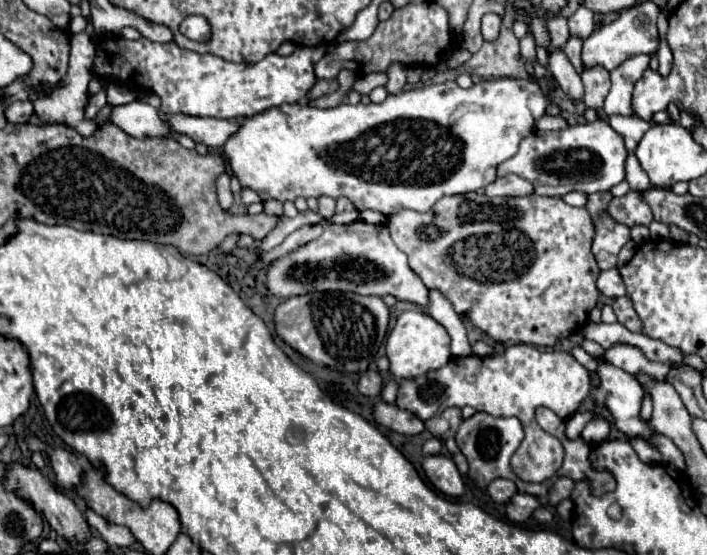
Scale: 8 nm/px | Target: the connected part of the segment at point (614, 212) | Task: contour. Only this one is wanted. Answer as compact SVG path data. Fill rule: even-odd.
M629 191L623 197L613 197L608 205L607 213L616 222L630 228L634 225L649 225L653 221L651 207L643 199L641 191Z

